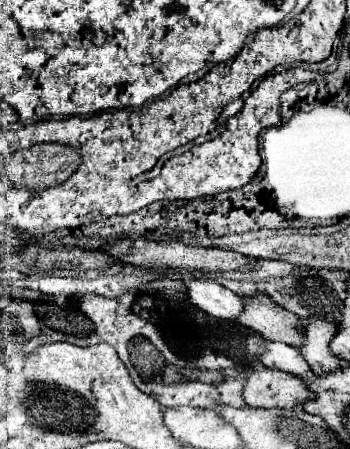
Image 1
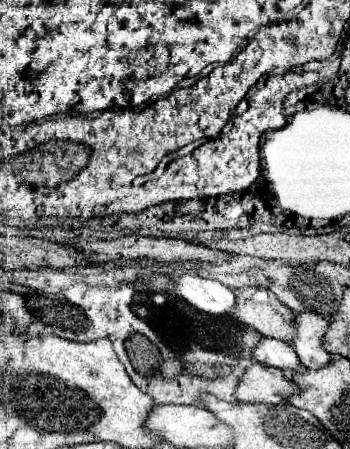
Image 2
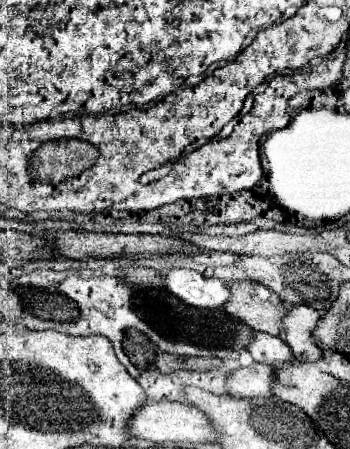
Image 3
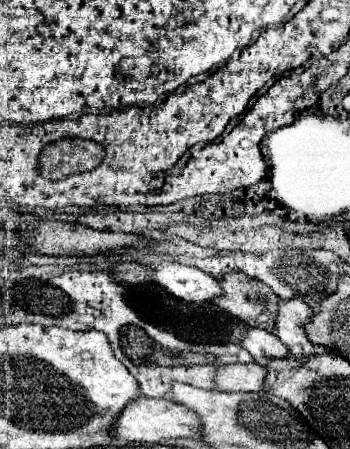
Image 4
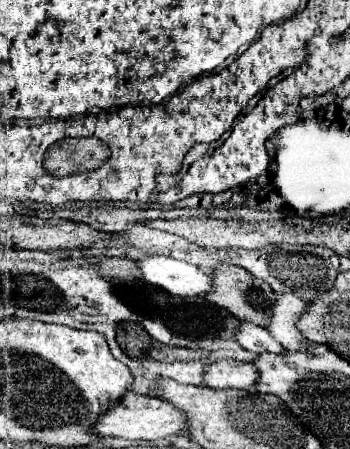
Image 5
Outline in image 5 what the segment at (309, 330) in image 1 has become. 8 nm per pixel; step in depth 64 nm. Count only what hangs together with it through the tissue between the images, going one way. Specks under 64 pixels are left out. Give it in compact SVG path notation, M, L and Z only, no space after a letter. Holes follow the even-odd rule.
M292 292L280 294L272 308L268 332L290 352L308 348L308 340L296 328L296 320L298 320L300 312L304 312L304 310L306 310L306 304Z

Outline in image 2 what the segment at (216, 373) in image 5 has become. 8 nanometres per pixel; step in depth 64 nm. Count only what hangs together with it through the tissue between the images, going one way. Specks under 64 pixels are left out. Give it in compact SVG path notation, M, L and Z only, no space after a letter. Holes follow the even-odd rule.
M258 362L244 370L236 384L236 398L240 402L278 404L290 394L296 394L296 384L292 384L282 370Z

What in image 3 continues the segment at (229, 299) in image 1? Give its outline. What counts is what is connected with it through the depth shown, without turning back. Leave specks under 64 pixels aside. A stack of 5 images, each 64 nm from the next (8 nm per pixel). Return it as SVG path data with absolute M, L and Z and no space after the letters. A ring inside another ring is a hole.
M164 268L160 274L166 282L166 288L174 296L196 308L216 310L222 308L222 304L230 298L228 286L224 282L220 282L218 278L206 278L196 270Z

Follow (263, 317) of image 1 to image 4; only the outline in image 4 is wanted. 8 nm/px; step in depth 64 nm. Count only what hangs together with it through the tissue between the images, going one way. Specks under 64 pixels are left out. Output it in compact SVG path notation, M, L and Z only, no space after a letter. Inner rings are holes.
M228 272L220 278L222 296L216 306L230 312L248 326L272 330L280 298L264 282L242 272Z

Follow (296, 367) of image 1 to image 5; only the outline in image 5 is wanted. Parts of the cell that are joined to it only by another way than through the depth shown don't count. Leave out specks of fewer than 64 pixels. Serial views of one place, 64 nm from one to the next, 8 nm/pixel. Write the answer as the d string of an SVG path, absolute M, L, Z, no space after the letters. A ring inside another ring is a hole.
M240 322L240 328L236 332L236 342L252 352L252 354L262 354L262 352L284 352L284 348L266 332L266 328L252 324L252 322Z

